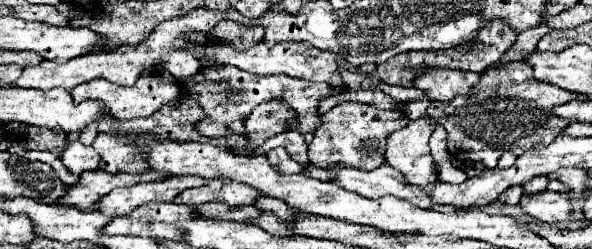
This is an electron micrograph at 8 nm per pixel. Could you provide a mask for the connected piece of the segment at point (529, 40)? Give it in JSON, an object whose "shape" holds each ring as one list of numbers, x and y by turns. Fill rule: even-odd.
{"shape":[[543,21,543,25,537,25,535,29,519,33,515,45,503,55,503,61,521,61,527,53,531,53,535,49,535,45,539,43,539,39,545,33,549,33,549,31,551,31,551,27,547,25,547,21]]}

